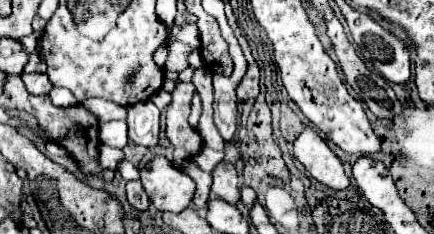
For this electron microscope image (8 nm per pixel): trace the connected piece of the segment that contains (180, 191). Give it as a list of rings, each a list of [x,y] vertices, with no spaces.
[[[153,156],[141,166],[141,184],[157,210],[181,212],[191,204],[195,182],[165,156]]]

